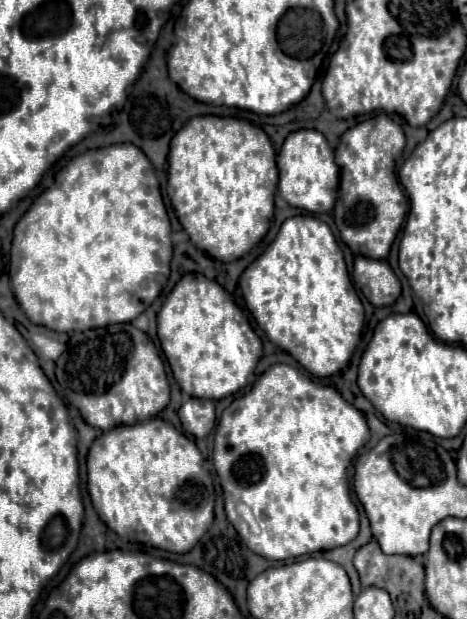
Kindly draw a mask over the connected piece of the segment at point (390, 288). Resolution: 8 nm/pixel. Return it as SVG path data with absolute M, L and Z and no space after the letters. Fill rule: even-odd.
M356 257L352 279L354 285L364 293L364 297L376 307L386 307L396 303L396 299L402 293L400 281L386 261Z

